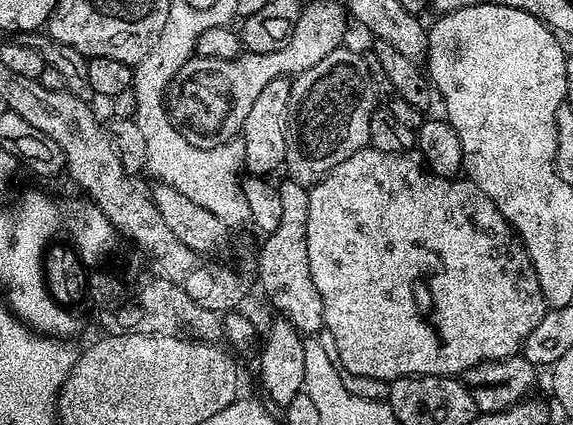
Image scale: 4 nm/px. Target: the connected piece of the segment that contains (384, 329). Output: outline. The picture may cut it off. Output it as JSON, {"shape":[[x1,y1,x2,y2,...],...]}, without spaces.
{"shape":[[367,147,356,151,356,155,348,155,344,163,332,167,332,171,321,181,309,186,309,191,308,267,312,267,312,283,316,283,316,291,320,291,320,303,324,303,324,329,327,334,330,332,329,344,336,354,337,364,347,374,387,382,397,377,458,377,476,363,515,356,526,344,532,327,544,319,548,306,540,291,540,279,536,279,534,265,530,262,528,251,522,246,521,237,511,229,496,203,488,199,488,195,484,195,484,191,480,191,473,181,436,175,410,151,385,153]]}

